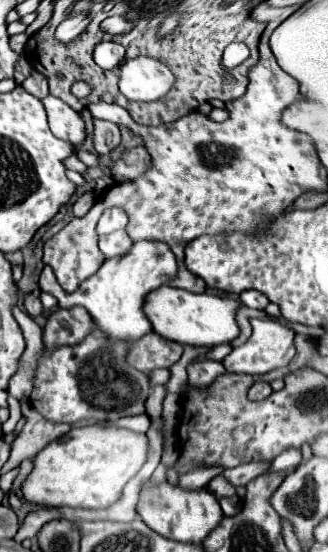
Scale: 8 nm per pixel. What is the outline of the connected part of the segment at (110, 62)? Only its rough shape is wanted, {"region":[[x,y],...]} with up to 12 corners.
{"region":[[100,42],[94,61],[104,70],[118,67],[125,48],[118,42]]}

